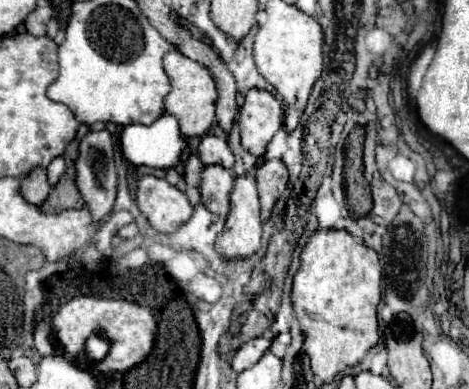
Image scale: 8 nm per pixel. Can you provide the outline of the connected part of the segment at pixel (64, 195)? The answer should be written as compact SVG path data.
M81 125L79 129L79 137L73 141L73 145L65 151L65 161L67 161L67 169L63 173L63 177L59 179L59 183L51 189L49 197L45 199L45 203L41 205L43 213L59 213L63 209L71 209L71 207L83 207L85 201L77 189L75 183L75 159L77 159L77 147L81 143L81 139L89 133L91 129L87 125Z

